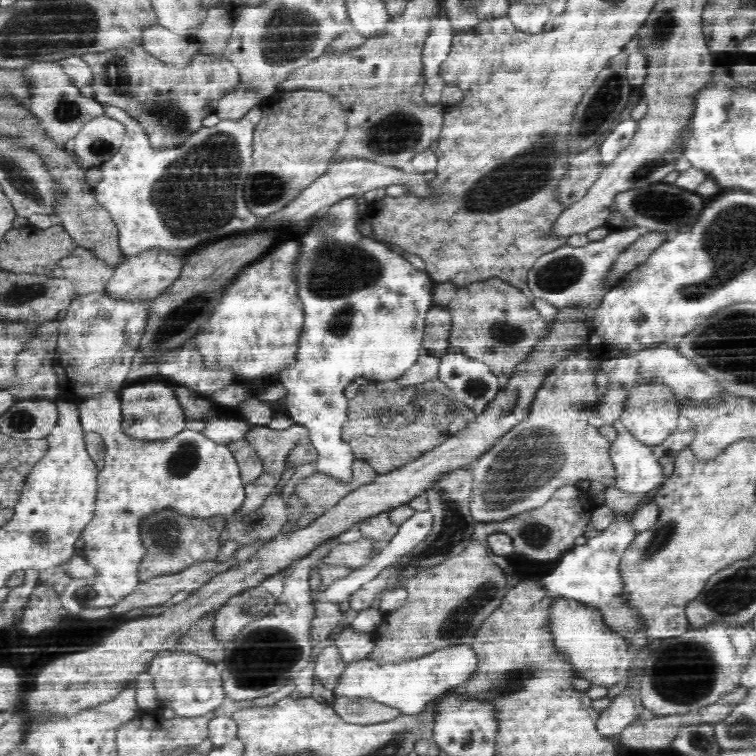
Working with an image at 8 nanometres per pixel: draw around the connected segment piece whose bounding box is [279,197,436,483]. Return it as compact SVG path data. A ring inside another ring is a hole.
M354 198L344 199L328 210L336 217L337 225L320 229L320 232L313 227L299 236L302 254L297 264L297 283L300 298L306 306L306 322L302 330L298 362L294 368L281 374L287 394L279 400L279 407L297 421L297 424L308 429L308 440L317 451L317 459L314 461L317 470L339 478L342 483L349 483L353 479L352 466L355 458L341 437L348 408L345 386L358 376L391 380L402 376L416 362L423 353L427 311L434 306L432 292L436 284L428 273L417 270L409 260L398 254L398 250L390 250L390 246L382 243L366 241L355 227L357 219L363 213L357 211Z

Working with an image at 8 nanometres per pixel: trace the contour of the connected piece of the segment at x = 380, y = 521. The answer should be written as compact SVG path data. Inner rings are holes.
M388 513L369 518L368 521L358 524L358 527L362 538L372 541L372 550L368 554L368 560L372 560L388 547L399 529L399 525L388 520Z

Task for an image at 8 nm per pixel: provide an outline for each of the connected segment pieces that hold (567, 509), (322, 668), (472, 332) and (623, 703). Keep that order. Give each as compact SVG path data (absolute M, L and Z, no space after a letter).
M566 485L557 488L546 504L538 508L521 512L503 521L476 523L473 536L475 541L484 542L491 534L505 532L513 538L516 553L522 557L530 561L557 560L575 545L574 540L578 536L583 536L584 532L593 530L590 516L595 507L586 491L574 485Z
M326 643L322 645L322 648L322 652L316 658L314 674L326 689L335 690L340 684L340 680L342 680L342 673L346 671L349 664L342 661L335 644Z
M498 277L459 288L447 310L452 321L451 350L485 362L498 377L501 387L514 372L514 366L532 350L536 340L546 334L547 321L531 304L531 299L523 290Z
M618 695L604 710L599 711L596 731L603 737L614 738L638 717L639 710L630 695Z

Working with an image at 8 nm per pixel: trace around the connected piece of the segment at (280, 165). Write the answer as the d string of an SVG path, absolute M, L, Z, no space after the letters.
M316 89L281 90L276 98L261 102L259 105L263 117L252 128L253 159L255 161L251 166L249 180L243 189L243 198L252 215L264 218L293 202L302 190L329 170L330 160L344 136L346 119L338 105L338 99Z

